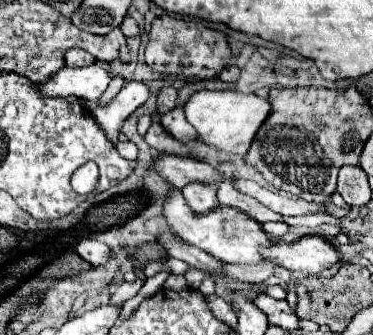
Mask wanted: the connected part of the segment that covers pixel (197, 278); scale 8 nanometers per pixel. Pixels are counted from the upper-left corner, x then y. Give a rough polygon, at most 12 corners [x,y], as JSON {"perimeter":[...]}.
{"perimeter":[[188,267],[184,273],[190,289],[198,289],[204,279],[214,277],[204,269]]}

